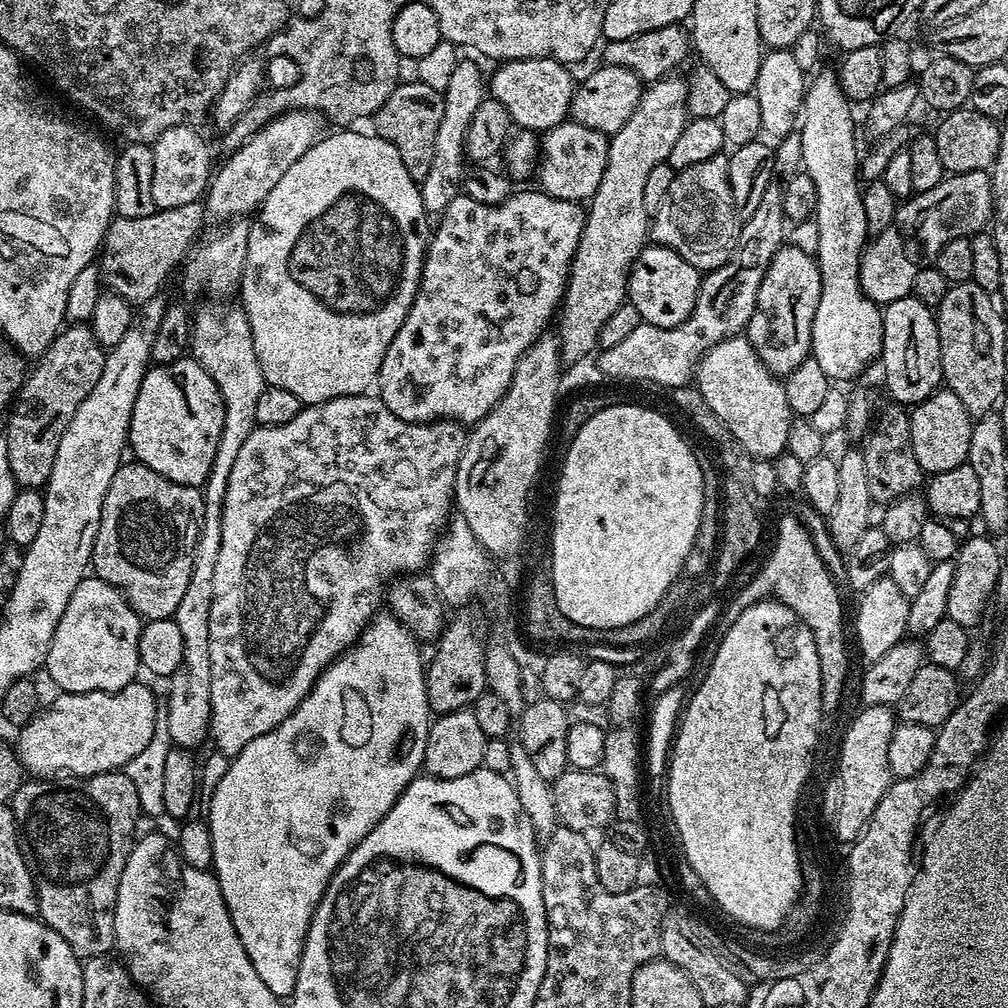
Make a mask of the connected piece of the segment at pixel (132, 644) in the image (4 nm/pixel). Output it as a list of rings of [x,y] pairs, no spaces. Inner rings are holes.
[[[95,574],[85,575],[84,580],[74,590],[74,594],[70,594],[70,602],[66,602],[66,610],[62,610],[62,618],[58,618],[58,626],[54,630],[54,638],[50,642],[50,650],[48,657],[44,659],[44,668],[48,676],[54,683],[60,687],[61,693],[66,692],[117,692],[126,687],[126,685],[133,683],[137,679],[136,672],[141,671],[140,655],[138,654],[138,638],[140,637],[140,629],[142,627],[142,617],[133,610],[124,599],[123,594],[119,592],[114,586],[107,584],[105,580],[99,580]]]

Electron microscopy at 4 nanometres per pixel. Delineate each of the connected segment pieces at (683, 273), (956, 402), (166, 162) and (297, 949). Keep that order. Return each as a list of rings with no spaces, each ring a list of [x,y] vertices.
[[[649,243],[638,254],[632,269],[628,272],[626,300],[638,310],[643,323],[673,328],[686,322],[686,318],[690,318],[700,293],[701,279],[702,273],[690,266],[690,262],[682,258],[682,254],[664,248],[661,244]]]
[[[947,386],[941,387],[933,396],[915,405],[911,409],[908,421],[914,458],[918,458],[918,466],[926,474],[954,470],[954,466],[968,463],[974,417],[966,410],[966,406],[962,406],[958,394],[954,394]]]
[[[192,124],[170,126],[150,146],[154,154],[153,193],[157,209],[177,208],[200,200],[208,191],[214,175],[212,152],[208,144],[195,132]]]
[[[392,614],[377,615],[368,627],[360,634],[359,641],[347,652],[336,657],[319,678],[316,685],[305,700],[274,730],[262,734],[262,738],[254,738],[237,756],[231,757],[228,769],[220,776],[216,789],[212,792],[212,801],[208,804],[206,823],[210,830],[210,838],[214,844],[214,858],[211,871],[218,886],[222,890],[222,898],[226,902],[226,910],[230,910],[230,922],[234,922],[234,930],[238,930],[238,938],[242,938],[242,947],[246,949],[246,958],[254,962],[254,970],[258,970],[258,978],[270,986],[270,990],[281,998],[291,997],[294,986],[298,982],[298,966],[304,949],[304,939],[310,930],[312,915],[328,888],[332,876],[344,864],[344,860],[370,834],[370,830],[384,815],[392,809],[394,802],[406,790],[411,780],[416,779],[424,767],[426,754],[426,738],[430,723],[430,709],[426,694],[426,660],[420,657],[421,645],[407,628]]]

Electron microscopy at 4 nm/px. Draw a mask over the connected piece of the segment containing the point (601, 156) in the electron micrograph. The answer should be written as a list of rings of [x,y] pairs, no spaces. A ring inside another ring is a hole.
[[[571,118],[548,129],[538,140],[538,167],[534,176],[535,179],[540,179],[539,191],[554,197],[555,200],[591,201],[592,195],[598,190],[598,182],[602,182],[602,174],[606,174],[609,139],[609,133],[590,130],[590,126],[582,126]]]

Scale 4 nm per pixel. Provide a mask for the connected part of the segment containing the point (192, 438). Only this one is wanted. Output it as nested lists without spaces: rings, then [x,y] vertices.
[[[195,358],[149,367],[142,378],[128,427],[128,444],[139,463],[150,466],[170,482],[200,488],[214,466],[218,438],[222,438],[224,403],[214,378]]]

